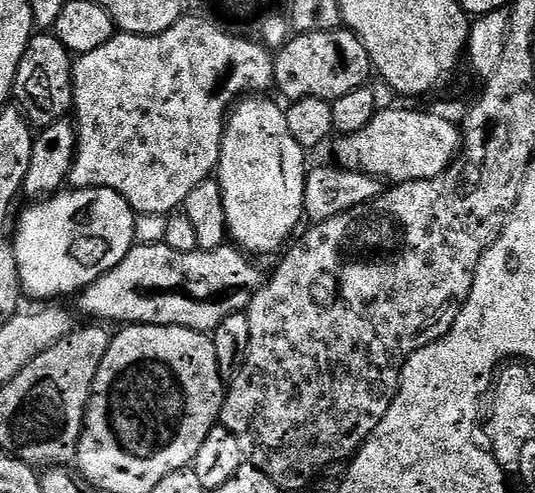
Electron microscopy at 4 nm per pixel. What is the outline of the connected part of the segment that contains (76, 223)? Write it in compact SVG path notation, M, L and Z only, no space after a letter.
M81 187L79 189L64 189L59 193L36 201L33 207L28 207L20 215L20 224L16 227L16 260L20 274L20 286L25 296L33 295L40 301L60 301L63 295L75 296L90 286L98 277L102 277L136 243L134 225L137 214L114 189L105 187Z

